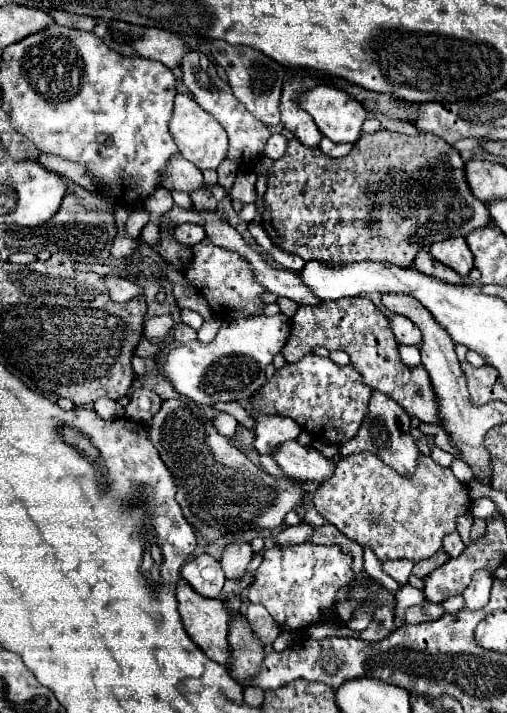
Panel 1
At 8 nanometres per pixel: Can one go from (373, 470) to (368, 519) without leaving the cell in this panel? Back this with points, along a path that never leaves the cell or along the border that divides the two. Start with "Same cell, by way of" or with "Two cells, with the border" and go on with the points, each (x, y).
Same cell, by way of (371, 518)

